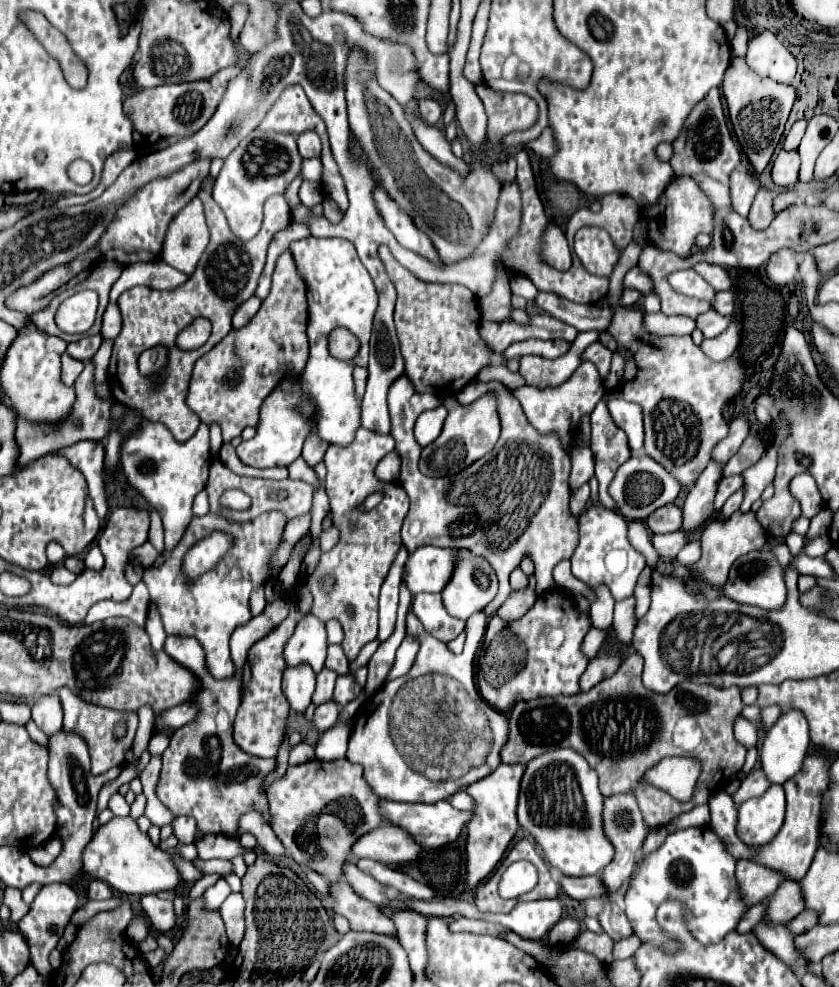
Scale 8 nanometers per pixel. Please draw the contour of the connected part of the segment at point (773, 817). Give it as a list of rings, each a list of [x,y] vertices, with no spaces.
[[[772,785],[762,797],[748,799],[738,809],[736,833],[746,845],[770,843],[784,823],[786,797],[782,785]]]

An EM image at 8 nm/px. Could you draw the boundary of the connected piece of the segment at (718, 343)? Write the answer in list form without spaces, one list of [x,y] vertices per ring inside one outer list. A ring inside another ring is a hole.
[[[732,321],[724,333],[712,339],[704,339],[700,349],[712,359],[712,361],[724,361],[736,353],[740,345],[740,327]]]

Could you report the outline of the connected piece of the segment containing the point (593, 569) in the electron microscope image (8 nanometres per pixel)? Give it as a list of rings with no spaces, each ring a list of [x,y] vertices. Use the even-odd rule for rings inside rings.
[[[588,507],[578,517],[578,533],[578,547],[572,555],[574,577],[588,583],[590,587],[606,585],[616,601],[630,597],[634,593],[638,575],[646,567],[646,557],[630,545],[626,519],[604,507]]]

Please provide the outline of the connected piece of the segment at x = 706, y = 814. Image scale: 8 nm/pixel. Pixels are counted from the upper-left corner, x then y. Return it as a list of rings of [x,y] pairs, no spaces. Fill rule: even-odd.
[[[700,805],[692,811],[679,815],[665,827],[669,833],[672,833],[688,827],[708,827],[708,823],[710,823],[710,809],[708,805]]]

